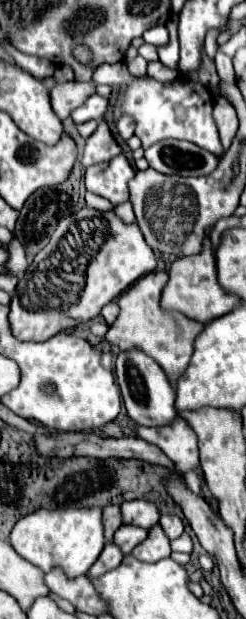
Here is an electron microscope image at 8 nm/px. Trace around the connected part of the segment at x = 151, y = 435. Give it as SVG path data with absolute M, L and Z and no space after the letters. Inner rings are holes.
M177 416L171 424L159 428L137 428L137 434L163 448L163 452L175 462L179 472L197 470L203 478L201 464L199 464L199 450L197 450L197 436L191 432L191 426Z

